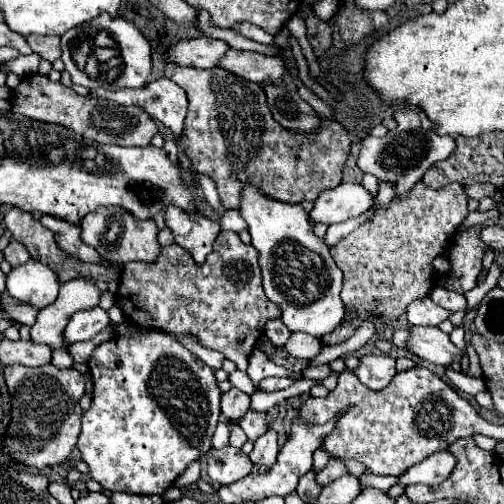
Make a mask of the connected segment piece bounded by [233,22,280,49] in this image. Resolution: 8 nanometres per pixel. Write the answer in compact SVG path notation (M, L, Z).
M248 22L237 23L233 27L233 29L238 31L239 34L243 35L244 37L247 37L249 39L252 39L265 45L276 46L280 49L280 47L274 42L274 37L272 35L266 33L261 28L251 23Z

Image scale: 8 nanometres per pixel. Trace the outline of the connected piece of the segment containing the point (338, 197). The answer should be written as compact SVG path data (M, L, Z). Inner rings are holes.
M340 182L336 188L324 190L320 198L314 202L314 210L310 218L314 222L334 224L344 222L348 218L360 216L374 204L370 192L358 182Z

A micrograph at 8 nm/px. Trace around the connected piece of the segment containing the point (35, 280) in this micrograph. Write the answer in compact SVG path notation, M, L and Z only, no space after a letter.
M28 260L26 264L12 268L8 274L8 294L38 310L56 300L58 288L60 284L58 278L52 276L52 270L36 260Z

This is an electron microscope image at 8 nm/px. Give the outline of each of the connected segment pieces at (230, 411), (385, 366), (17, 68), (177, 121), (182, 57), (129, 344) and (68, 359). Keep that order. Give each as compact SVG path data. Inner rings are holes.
M232 388L222 394L222 416L228 420L240 420L250 406L250 396Z
M366 354L360 358L362 364L356 370L360 382L372 390L386 388L396 374L396 360L384 354Z
M30 54L30 56L18 56L16 60L10 60L4 64L6 72L14 72L18 76L28 76L32 72L38 72L38 64L40 64L40 56L38 54Z
M166 76L150 82L144 88L106 90L99 87L91 89L90 94L112 100L120 105L132 104L132 106L146 110L154 120L160 120L174 134L178 134L178 140L180 140L188 102L186 102L184 90L176 82L168 80Z
M192 38L192 40L180 40L176 46L168 50L168 60L182 64L190 62L196 68L214 68L228 52L228 44L224 40L214 38Z
M150 332L146 336L134 336L134 338L114 336L108 342L100 344L92 352L88 368L90 368L90 374L92 374L92 388L94 390L92 390L92 404L90 404L88 410L84 410L84 416L82 416L82 432L80 432L80 438L78 438L78 450L82 452L82 460L90 468L90 476L94 480L98 480L106 490L130 492L130 494L164 494L192 462L200 460L202 456L206 456L212 450L212 434L214 434L214 428L220 420L218 382L214 378L214 370L210 366L206 366L204 362L200 362L178 340L174 340L174 338L170 338L168 334L162 334L162 332Z
M54 350L54 354L52 354L52 364L54 364L56 368L68 368L68 366L74 364L74 360L72 360L72 356L70 356L66 350Z

